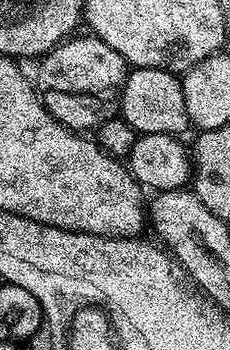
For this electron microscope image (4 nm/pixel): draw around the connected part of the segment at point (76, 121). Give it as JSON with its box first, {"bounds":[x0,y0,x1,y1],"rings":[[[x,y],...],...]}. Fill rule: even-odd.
{"bounds":[34,34,130,130],"rings":[[[95,34],[73,35],[45,52],[34,75],[34,87],[44,109],[59,124],[73,130],[95,130],[120,111],[120,95],[130,68],[118,50],[110,50]]]}

